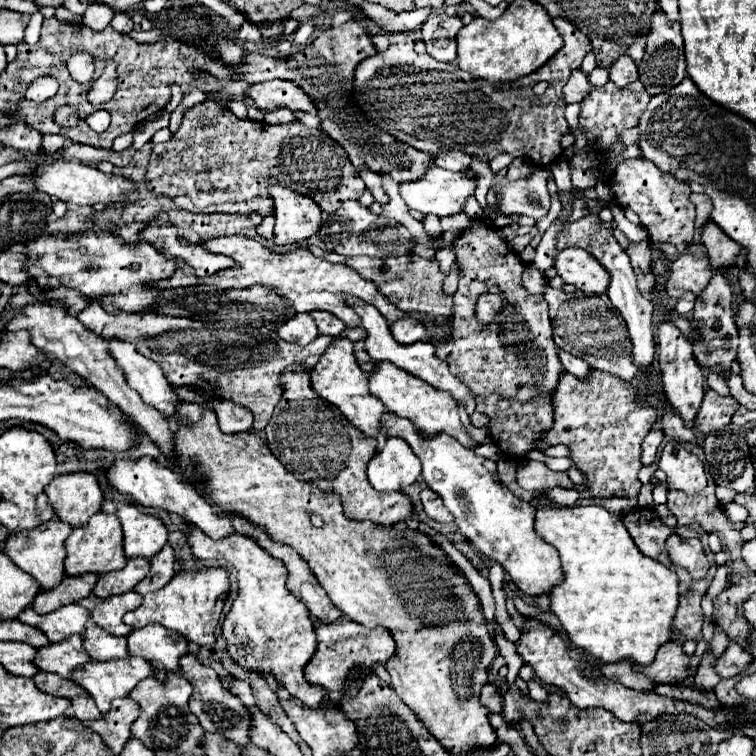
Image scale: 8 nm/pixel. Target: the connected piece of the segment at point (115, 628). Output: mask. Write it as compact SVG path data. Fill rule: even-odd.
M131 590L123 596L111 596L103 602L99 602L91 610L91 618L95 620L95 624L105 628L107 632L111 632L115 636L127 636L131 632L131 628L123 622L123 614L129 610L135 610L141 602L143 602L143 596L137 594L135 590Z

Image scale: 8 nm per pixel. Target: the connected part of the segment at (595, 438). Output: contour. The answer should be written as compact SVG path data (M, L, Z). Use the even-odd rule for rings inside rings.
M593 370L589 378L579 380L571 374L563 374L559 380L559 388L553 396L555 404L555 426L547 436L543 436L543 442L547 444L565 444L571 450L571 460L585 476L585 492L587 496L599 496L609 498L615 490L623 488L629 498L635 498L639 494L639 480L637 472L641 470L641 442L647 436L647 432L653 428L657 420L657 410L651 406L643 406L637 396L637 388L631 382L621 380L615 374L605 374L599 370Z

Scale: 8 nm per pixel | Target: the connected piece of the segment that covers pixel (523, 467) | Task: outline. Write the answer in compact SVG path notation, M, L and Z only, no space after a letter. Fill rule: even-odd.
M523 460L517 466L517 482L525 490L535 490L535 488L575 488L573 482L569 480L567 472L553 472L545 464L535 462L535 460Z

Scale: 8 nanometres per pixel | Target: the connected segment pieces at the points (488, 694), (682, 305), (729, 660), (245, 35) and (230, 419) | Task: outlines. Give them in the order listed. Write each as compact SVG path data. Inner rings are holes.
M487 684L487 686L483 688L481 700L483 700L483 704L487 704L487 708L489 708L491 712L501 712L501 704L503 704L503 700L501 700L499 686L495 686L495 684Z
M687 292L687 294L683 294L683 296L677 300L675 312L677 312L679 316L687 316L687 314L693 310L693 304L695 304L695 294Z
M731 642L729 648L725 650L725 654L715 662L715 672L721 678L733 678L737 674L741 674L745 667L751 662L752 656L737 642Z
M245 22L245 24L241 26L239 38L241 38L241 40L247 40L247 42L261 42L261 40L263 40L261 30L259 30L255 24L251 24L251 22Z
M215 400L213 402L213 412L217 414L219 428L225 434L235 434L235 432L249 432L253 426L253 416L247 408L241 404L235 404L231 400Z

